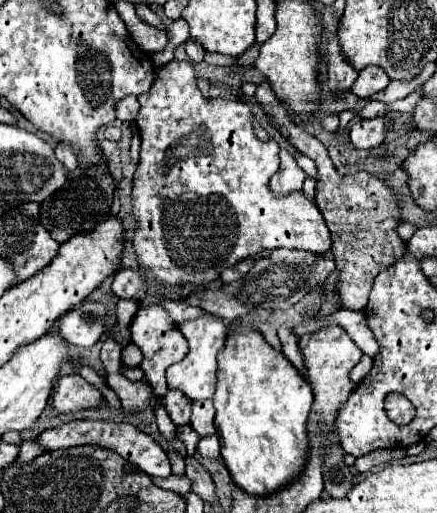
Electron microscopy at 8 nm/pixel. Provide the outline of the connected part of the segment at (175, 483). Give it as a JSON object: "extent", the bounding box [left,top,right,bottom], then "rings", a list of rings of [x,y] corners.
{"extent":[151,476,191,496],"rings":[[[169,476],[169,478],[151,478],[155,480],[155,484],[159,488],[165,488],[165,490],[173,490],[173,492],[179,492],[181,496],[187,494],[191,490],[191,482],[187,476]]]}

